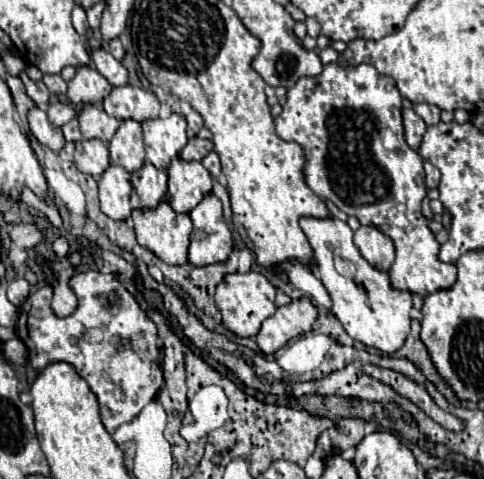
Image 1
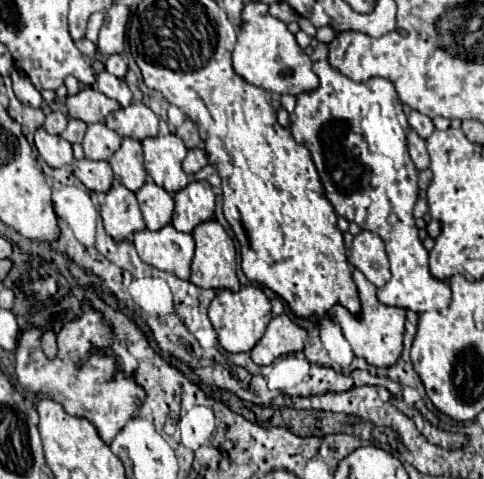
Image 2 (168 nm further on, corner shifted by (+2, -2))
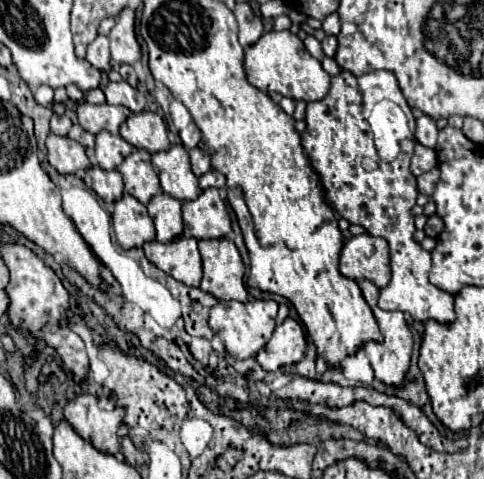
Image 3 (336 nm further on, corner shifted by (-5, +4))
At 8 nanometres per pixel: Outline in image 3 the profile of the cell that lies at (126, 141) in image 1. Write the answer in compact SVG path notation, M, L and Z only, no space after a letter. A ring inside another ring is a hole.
M134 148L132 154L118 166L118 172L124 178L124 190L142 204L148 204L154 194L162 192L158 176L150 164L150 154L146 150Z

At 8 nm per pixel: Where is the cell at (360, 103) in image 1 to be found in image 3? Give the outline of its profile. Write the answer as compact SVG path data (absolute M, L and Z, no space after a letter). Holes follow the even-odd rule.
M342 70L338 76L332 76L332 86L326 98L320 102L310 102L306 106L306 132L302 134L302 146L312 162L312 168L320 174L326 198L334 210L350 224L362 224L368 234L388 240L392 280L380 290L378 306L382 310L408 312L414 320L420 322L426 322L430 318L438 322L452 322L456 318L454 296L446 290L440 290L428 280L432 262L430 252L414 240L416 228L412 208L416 206L418 198L416 176L410 172L414 140L404 142L402 152L394 162L380 160L374 148L372 130L366 118L370 116L374 104L382 98L396 102L406 112L408 122L414 122L410 106L404 100L392 72L376 70L354 76L352 72Z

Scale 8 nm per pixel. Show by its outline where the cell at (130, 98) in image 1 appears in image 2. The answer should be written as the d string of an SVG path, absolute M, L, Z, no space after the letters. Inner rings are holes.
M131 104L129 108L121 108L109 114L105 124L121 138L133 138L139 142L159 134L159 120L145 104Z

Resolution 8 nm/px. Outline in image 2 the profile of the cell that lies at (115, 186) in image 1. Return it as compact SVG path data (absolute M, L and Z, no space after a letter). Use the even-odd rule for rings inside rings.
M113 182L113 188L105 196L105 204L101 206L101 218L105 232L121 242L131 240L131 236L139 230L145 230L145 222L133 192L129 192L121 182Z

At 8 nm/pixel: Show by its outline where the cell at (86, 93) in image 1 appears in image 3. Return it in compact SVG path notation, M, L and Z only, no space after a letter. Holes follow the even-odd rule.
M84 100L78 104L76 112L78 112L78 124L92 134L98 134L100 130L108 130L112 134L118 134L120 124L130 114L130 110L126 106L112 106L108 102L88 104Z

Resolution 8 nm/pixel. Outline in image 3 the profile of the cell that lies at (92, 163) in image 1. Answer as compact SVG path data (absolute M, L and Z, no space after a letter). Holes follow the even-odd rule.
M90 166L84 174L84 184L92 188L104 202L116 202L124 194L124 184L118 170Z

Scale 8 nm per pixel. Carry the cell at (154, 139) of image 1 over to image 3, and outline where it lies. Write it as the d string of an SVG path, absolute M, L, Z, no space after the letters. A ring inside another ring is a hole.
M174 144L170 150L152 154L152 166L166 194L182 202L194 200L200 194L198 178L190 170L190 158L188 158L186 146Z

